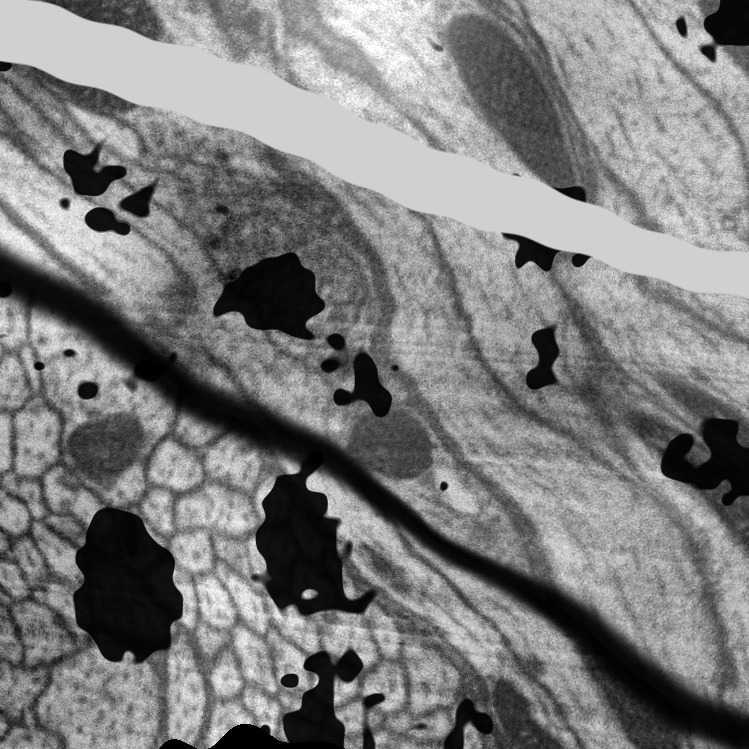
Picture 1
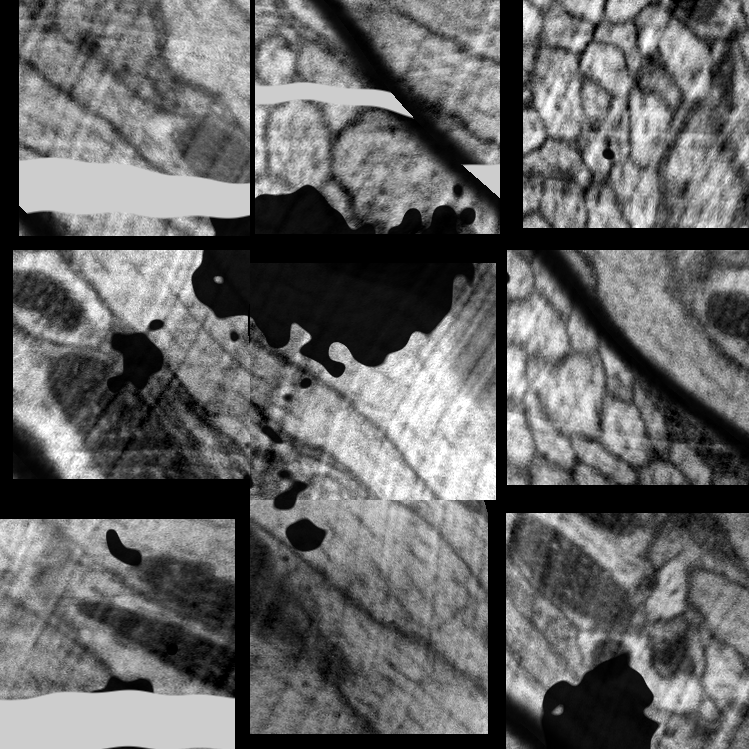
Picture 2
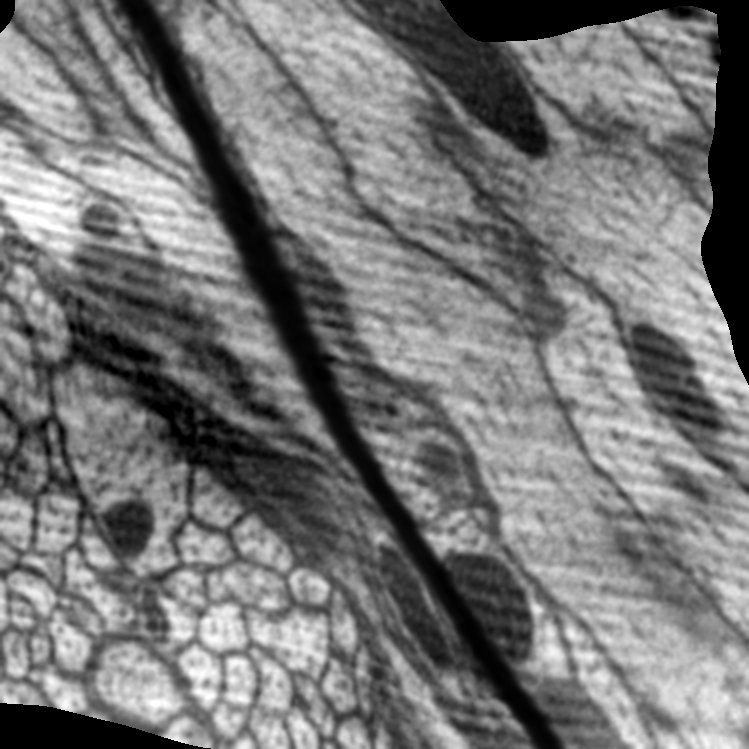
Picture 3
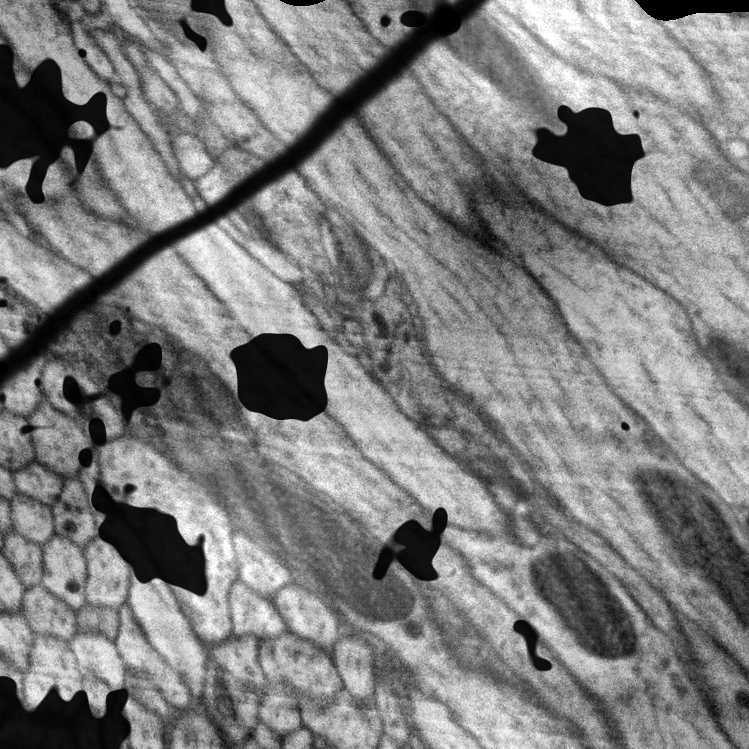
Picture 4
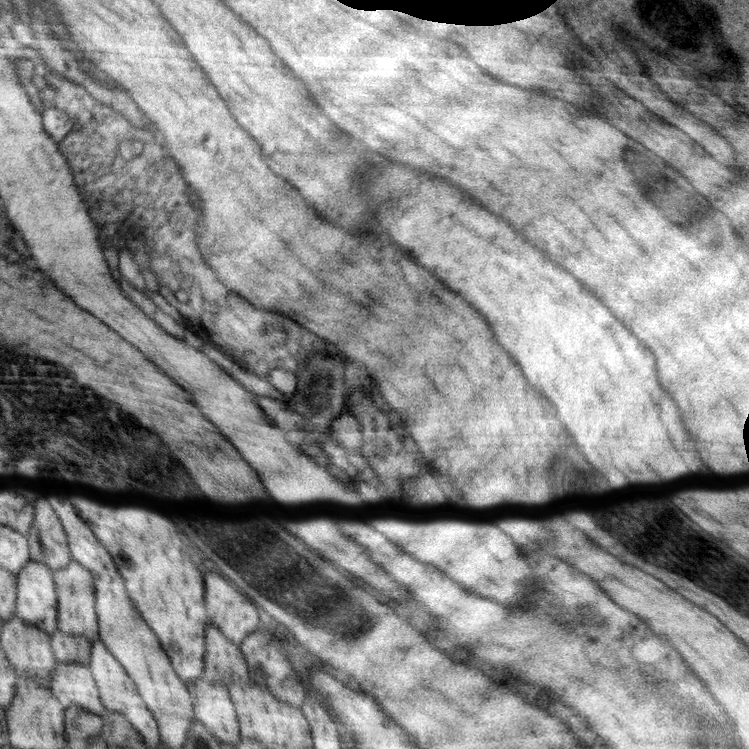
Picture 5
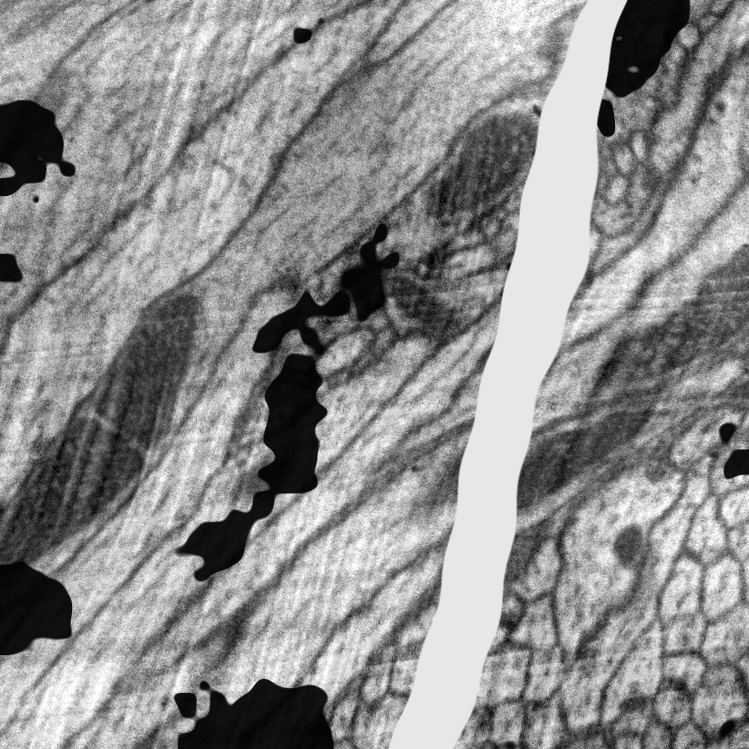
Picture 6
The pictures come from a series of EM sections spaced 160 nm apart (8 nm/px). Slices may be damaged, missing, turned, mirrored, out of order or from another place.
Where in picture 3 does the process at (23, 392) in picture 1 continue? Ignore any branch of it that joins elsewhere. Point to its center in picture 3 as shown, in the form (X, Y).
(30, 472)

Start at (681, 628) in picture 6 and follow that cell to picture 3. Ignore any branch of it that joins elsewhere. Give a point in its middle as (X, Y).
(49, 565)

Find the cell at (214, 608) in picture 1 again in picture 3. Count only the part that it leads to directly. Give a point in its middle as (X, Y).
(241, 684)

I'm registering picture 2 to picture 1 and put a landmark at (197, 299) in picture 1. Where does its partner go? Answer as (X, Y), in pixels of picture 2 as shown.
(495, 31)

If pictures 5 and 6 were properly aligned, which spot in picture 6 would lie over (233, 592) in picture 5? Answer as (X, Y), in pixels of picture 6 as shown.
(528, 537)

